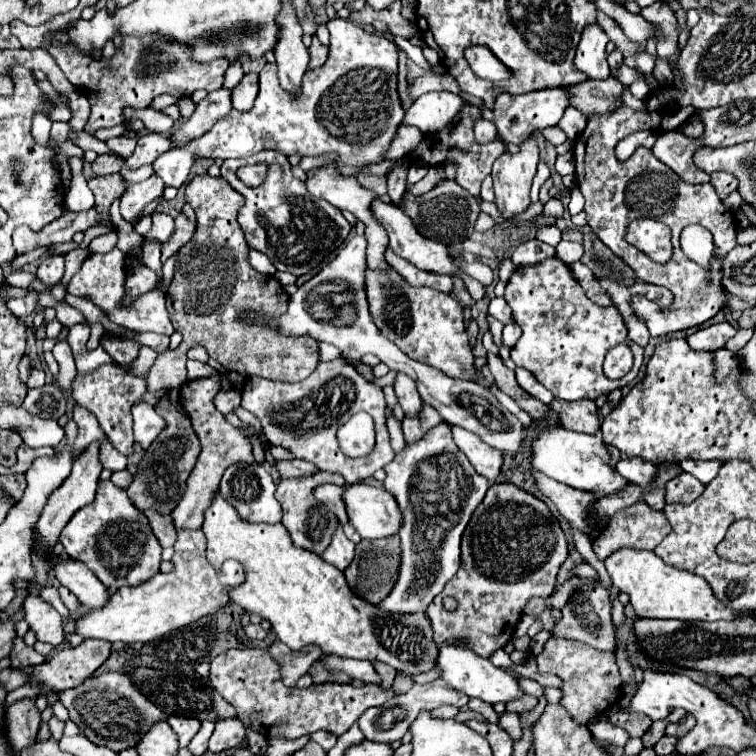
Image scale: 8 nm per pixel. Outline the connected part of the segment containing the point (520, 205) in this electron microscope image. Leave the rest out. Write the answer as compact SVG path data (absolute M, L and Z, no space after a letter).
M535 137L523 141L517 153L505 151L493 163L493 189L497 197L497 207L505 219L521 213L529 207L529 189L537 173L539 147Z

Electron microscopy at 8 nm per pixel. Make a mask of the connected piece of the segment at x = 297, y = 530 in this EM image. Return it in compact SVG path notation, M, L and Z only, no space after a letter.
M317 473L313 477L301 477L301 479L283 479L277 485L275 497L281 503L281 523L285 525L285 529L291 535L293 545L301 547L301 549L309 549L311 553L323 555L323 549L329 547L329 541L333 539L333 533L337 531L337 527L341 525L337 521L337 517L325 509L325 505L321 505L319 501L315 501L313 497L313 489L325 481L344 481L341 475L333 475L333 473Z

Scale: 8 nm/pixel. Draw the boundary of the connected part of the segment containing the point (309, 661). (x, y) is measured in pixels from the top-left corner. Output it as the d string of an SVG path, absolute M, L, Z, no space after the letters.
M279 639L269 645L269 653L283 665L283 683L287 687L295 687L297 679L305 675L309 667L323 655L317 645L307 645L305 649L293 651Z

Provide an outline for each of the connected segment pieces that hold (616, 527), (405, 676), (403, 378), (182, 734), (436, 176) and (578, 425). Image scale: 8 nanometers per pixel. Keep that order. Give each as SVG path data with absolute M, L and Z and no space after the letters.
M641 499L641 501L631 505L631 507L618 511L613 515L607 528L593 542L593 551L595 551L595 555L601 561L605 557L609 557L613 551L621 549L621 547L633 547L633 549L653 551L669 535L669 531L671 531L671 525L665 519L663 510L654 510Z
M399 673L397 677L395 677L395 683L393 683L393 689L397 691L397 693L405 693L407 689L411 689L415 685L415 681L413 681L413 675L411 673Z
M397 373L397 379L395 379L393 387L395 387L395 393L399 397L399 405L401 405L403 413L409 415L409 417L417 417L417 411L421 411L423 401L417 393L415 381L409 379L405 373Z
M169 717L167 723L175 731L175 735L179 739L179 747L187 747L187 743L191 741L191 737L199 731L199 721L197 719L189 719L189 717Z
M430 166L427 175L425 175L419 183L411 185L411 187L407 189L407 193L412 193L415 196L423 195L423 193L427 193L427 191L435 187L439 181L445 179L445 173L441 166Z
M581 399L575 403L567 403L567 401L551 401L549 407L559 415L559 421L563 427L567 429L575 429L575 431L599 431L599 417L597 417L597 405L595 401L589 399Z

